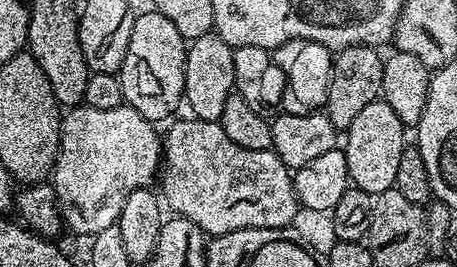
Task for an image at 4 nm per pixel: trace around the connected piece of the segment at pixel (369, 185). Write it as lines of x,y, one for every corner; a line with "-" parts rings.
378,100
367,104
363,112
353,123
351,128
344,131
343,149
347,156
347,172
349,181
354,187
374,196
394,189
395,175
399,168
399,160
403,156
403,148
407,145
407,128
395,116
391,104

